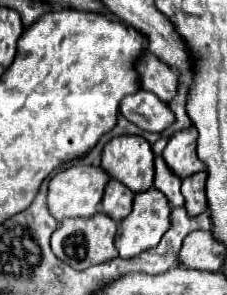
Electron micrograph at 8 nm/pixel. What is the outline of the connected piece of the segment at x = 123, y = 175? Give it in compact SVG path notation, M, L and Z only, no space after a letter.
M117 136L105 144L101 168L131 192L143 192L153 186L153 158L151 144L143 136Z

